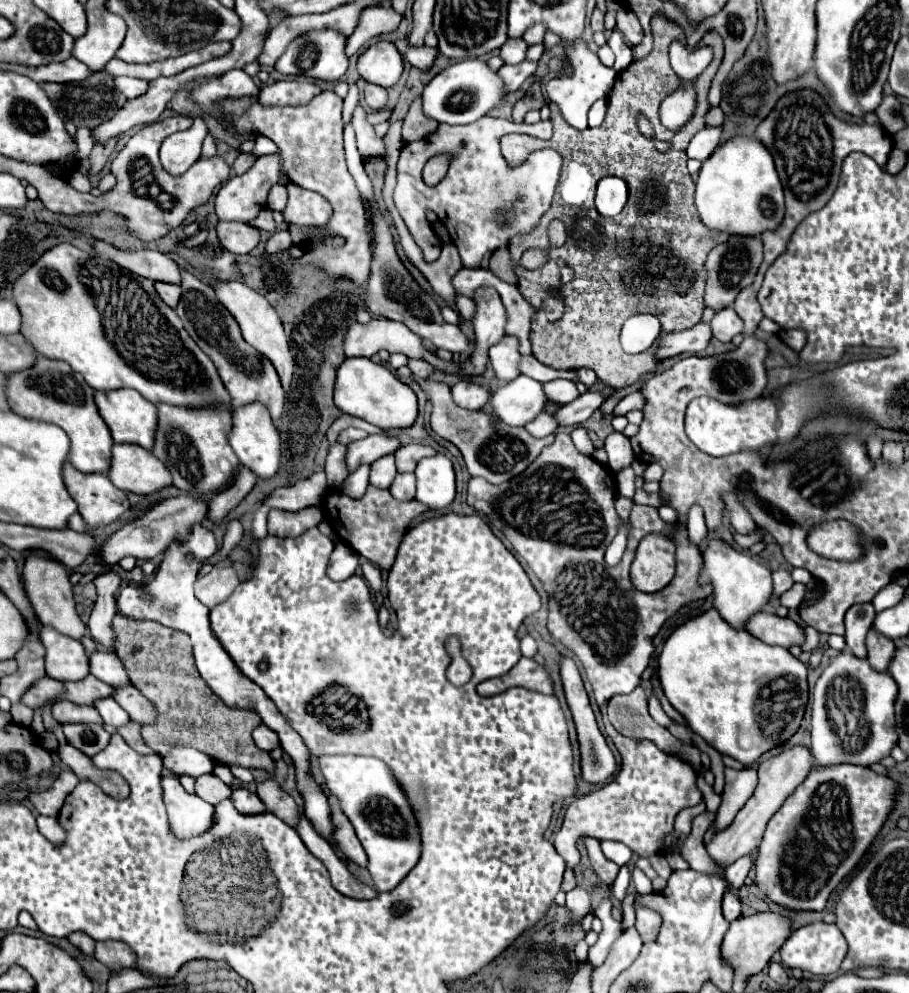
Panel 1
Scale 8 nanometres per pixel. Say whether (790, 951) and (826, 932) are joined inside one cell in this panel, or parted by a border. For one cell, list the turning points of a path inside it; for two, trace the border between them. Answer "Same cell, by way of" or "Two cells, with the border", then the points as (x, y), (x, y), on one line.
Same cell, by way of (804, 944), (821, 928)

